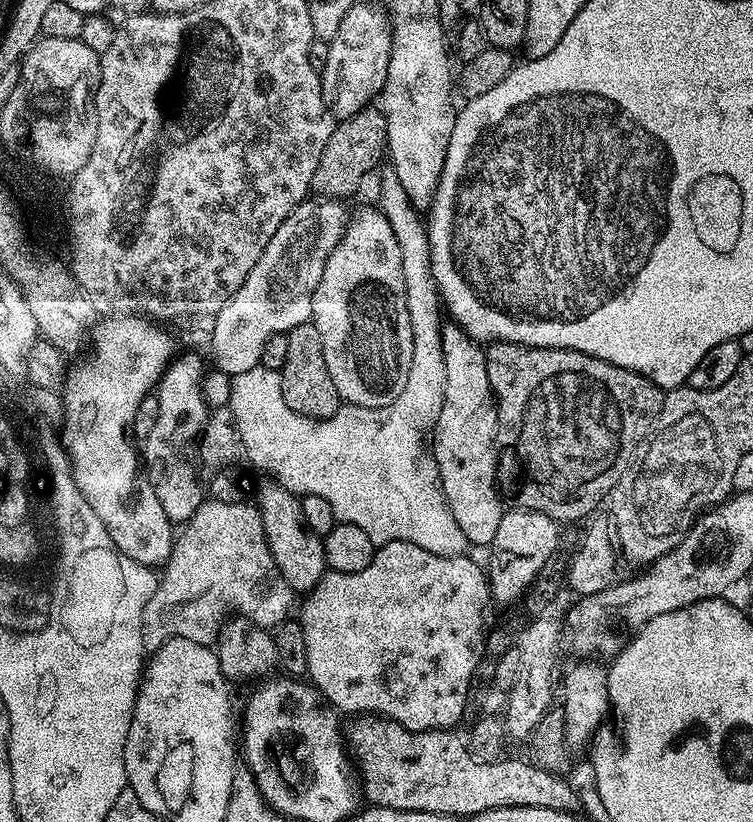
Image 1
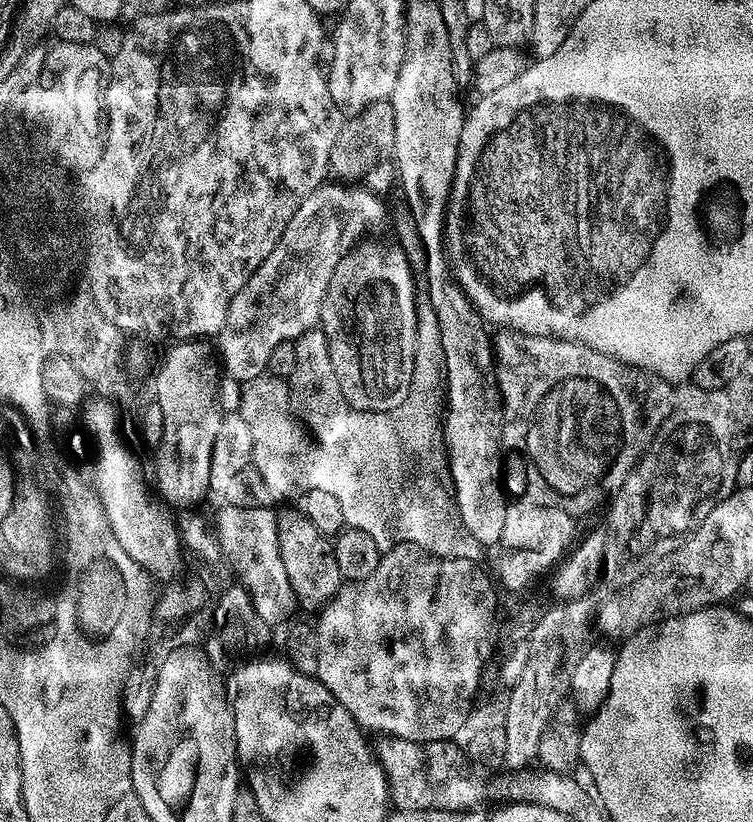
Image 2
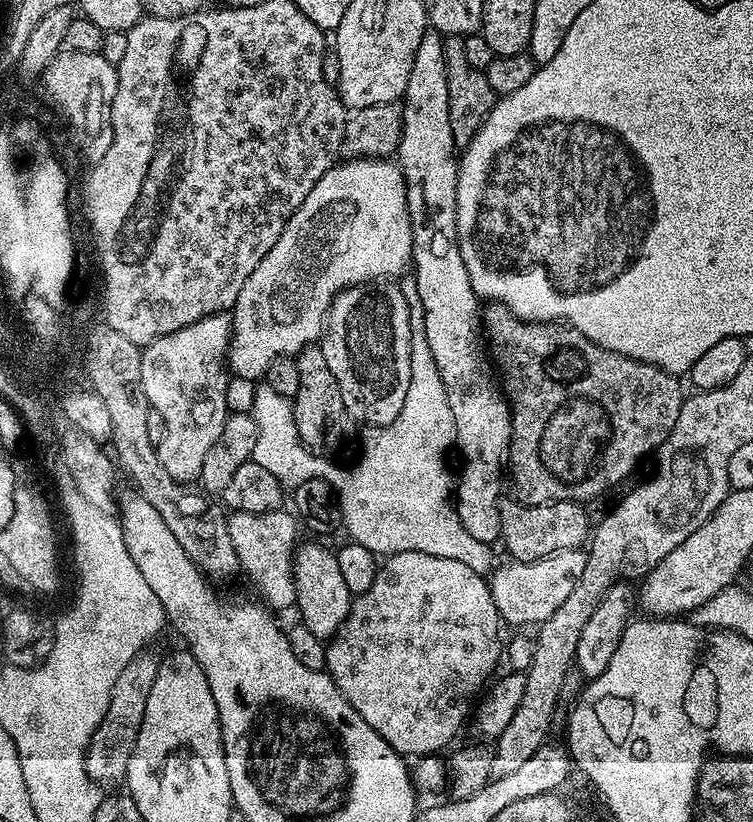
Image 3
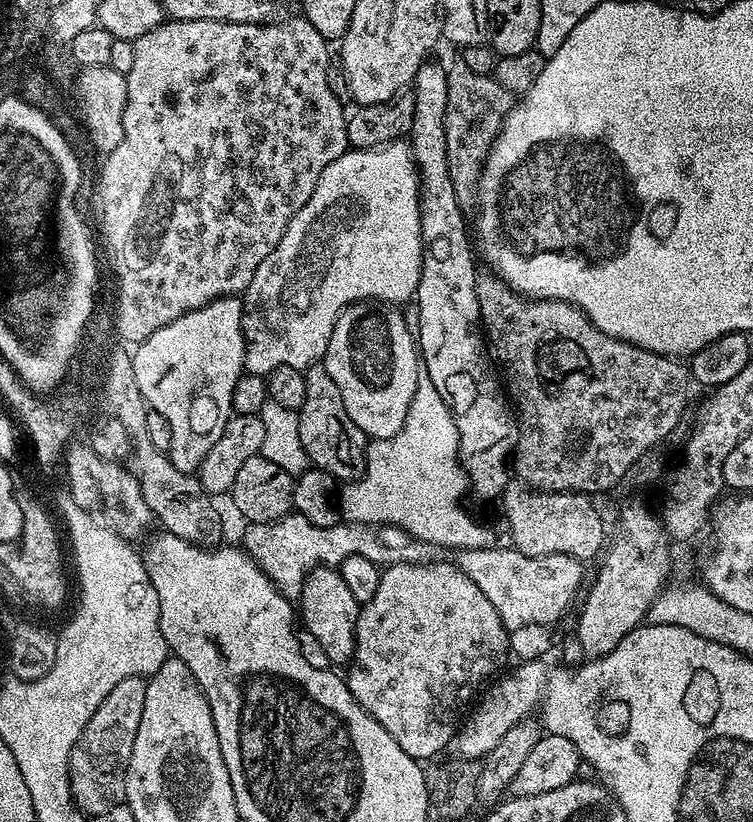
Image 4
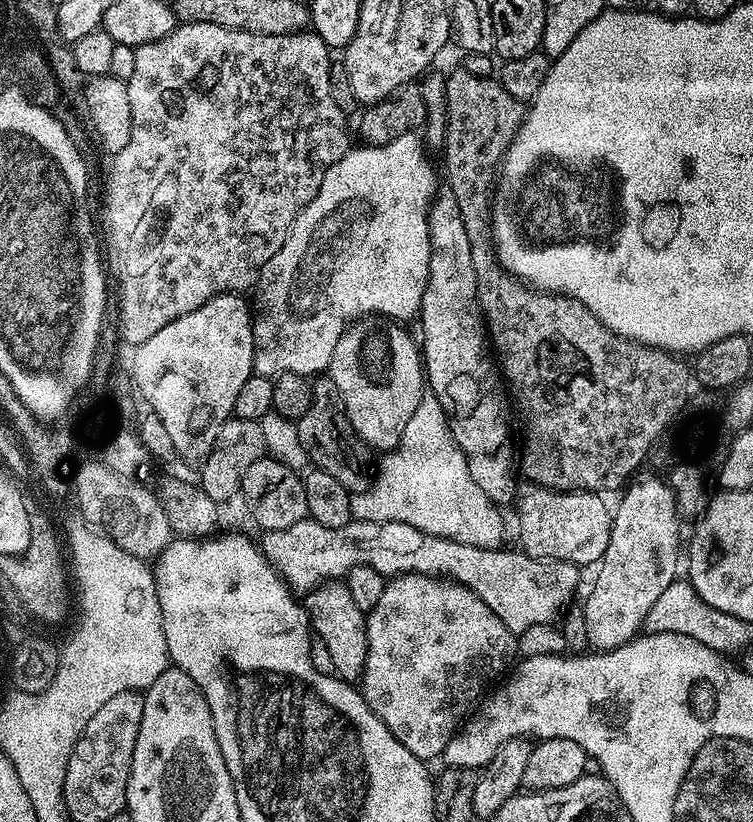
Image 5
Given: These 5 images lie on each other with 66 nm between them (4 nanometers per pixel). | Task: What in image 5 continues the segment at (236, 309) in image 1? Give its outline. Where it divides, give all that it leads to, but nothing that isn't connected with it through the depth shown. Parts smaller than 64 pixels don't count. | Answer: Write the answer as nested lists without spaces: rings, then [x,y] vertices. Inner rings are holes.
[[[411,131],[394,138],[388,144],[353,147],[341,160],[328,167],[322,178],[322,186],[318,190],[318,194],[314,194],[314,198],[310,198],[310,202],[296,215],[296,221],[288,229],[286,242],[282,242],[282,250],[278,250],[278,254],[274,254],[274,258],[270,258],[270,262],[266,262],[266,266],[260,271],[260,279],[254,285],[256,304],[254,300],[252,329],[256,347],[254,354],[255,375],[275,378],[289,372],[309,378],[315,377],[327,369],[330,358],[334,354],[334,346],[338,346],[338,340],[342,338],[348,328],[352,327],[354,322],[371,316],[387,318],[392,322],[405,322],[404,320],[410,319],[411,316],[413,319],[419,313],[428,286],[428,275],[431,272],[432,251],[430,250],[428,216],[432,201],[438,195],[438,187],[436,188],[436,172],[432,169],[427,154],[424,153],[425,141],[423,139],[420,141],[416,135],[415,131]]]

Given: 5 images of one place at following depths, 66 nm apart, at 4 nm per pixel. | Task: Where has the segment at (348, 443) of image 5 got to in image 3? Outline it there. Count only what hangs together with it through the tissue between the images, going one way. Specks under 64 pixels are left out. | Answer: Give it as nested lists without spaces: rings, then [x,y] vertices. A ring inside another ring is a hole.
[[[308,345],[296,357],[301,383],[298,385],[298,394],[292,400],[292,413],[300,440],[315,456],[335,457],[335,452],[347,442],[352,432],[352,415],[346,410],[346,402],[342,402],[342,390],[338,390],[338,382],[319,345]]]

